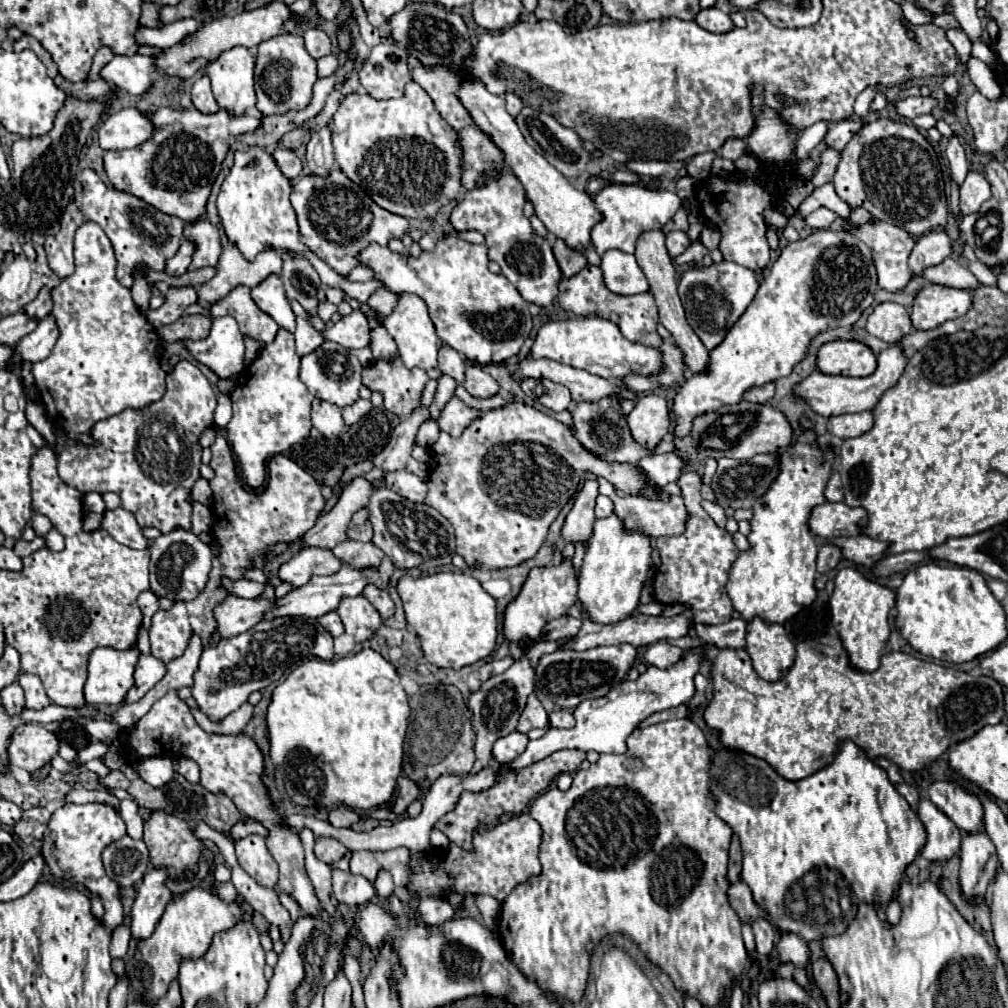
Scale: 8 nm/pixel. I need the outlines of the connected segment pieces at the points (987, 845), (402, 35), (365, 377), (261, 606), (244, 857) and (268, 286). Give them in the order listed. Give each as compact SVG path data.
M985 832L963 834L961 840L961 872L959 884L967 900L977 902L985 896L987 884L993 880L999 858L991 838Z
M409 2L401 12L397 12L389 20L389 24L397 44L405 46L411 52L411 56L415 56L425 66L435 66L435 64L457 66L471 52L471 42L465 22L461 20L459 14L449 12L443 6Z
M399 356L395 362L377 360L373 366L363 367L362 384L385 396L385 408L401 418L407 418L419 404L419 394L429 376L421 368L407 368Z
M229 596L225 602L221 602L215 608L215 620L219 626L219 632L213 636L213 646L223 640L237 636L241 632L247 632L257 622L265 618L265 610L273 610L273 602L277 598L237 598Z
M259 834L245 836L235 842L235 854L241 868L261 886L275 888L277 886L277 862L269 854L265 846L265 838Z
M271 274L269 278L265 278L251 290L251 298L265 314L269 314L279 324L279 328L285 328L289 332L295 330L295 314L287 302L279 276Z

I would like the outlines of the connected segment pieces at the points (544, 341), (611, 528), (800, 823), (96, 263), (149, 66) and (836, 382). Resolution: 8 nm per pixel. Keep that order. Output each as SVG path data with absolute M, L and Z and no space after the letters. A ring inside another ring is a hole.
M579 316L563 322L545 324L535 338L531 356L549 358L573 368L581 368L607 380L621 380L631 372L641 376L653 376L663 370L663 354L659 348L627 340L615 322L599 316Z
M615 514L595 520L593 536L579 570L579 604L581 612L597 624L617 624L629 618L639 606L643 580L651 564L649 538L637 532L625 532Z
M845 740L835 756L835 760L831 764L827 764L825 768L817 770L815 774L803 778L803 780L797 780L797 782L787 782L785 778L781 778L765 760L759 760L755 756L749 756L745 752L729 752L729 750L719 750L717 752L717 758L711 762L711 778L715 780L711 784L711 790L717 794L717 808L715 808L715 814L727 822L731 826L731 830L739 836L741 840L741 850L743 850L743 870L741 870L741 880L751 888L751 894L753 894L753 900L757 906L761 906L765 912L769 912L773 924L781 930L781 932L793 932L801 938L805 938L807 942L811 940L817 940L817 938L827 938L827 936L833 936L833 934L841 934L847 924L855 918L857 914L857 906L861 902L869 902L873 906L887 906L889 900L893 898L893 892L895 888L899 886L903 874L905 874L905 868L921 854L925 842L927 842L927 832L925 832L925 826L923 822L919 820L919 816L911 810L911 806L905 802L905 798L901 798L901 794L897 794L895 786L891 786L887 774L883 768L875 766L861 748L857 748L851 740ZM829 870L835 870L849 886L849 892L851 892L851 904L849 904L849 910L843 910L843 906L839 904L839 898L831 898L829 894Z
M85 222L75 234L75 272L63 278L51 290L51 314L57 322L59 338L51 354L31 368L47 416L53 424L59 424L67 432L69 440L75 442L81 434L91 434L91 428L97 420L119 414L125 408L141 410L155 400L161 400L165 394L165 372L157 358L161 338L147 322L143 312L135 306L131 290L117 282L115 270L117 258L107 234L95 222Z
M113 56L113 60L101 70L103 80L115 84L129 94L143 96L151 90L157 74L155 58L149 56Z
M889 346L879 354L879 366L877 370L867 376L867 378L849 378L849 376L827 376L819 370L815 370L811 376L807 376L801 384L795 386L795 394L803 396L805 402L817 412L819 416L835 416L835 414L845 414L845 412L863 412L863 410L873 410L875 404L879 402L881 394L889 388L893 388L907 364L907 356L901 350L901 346Z

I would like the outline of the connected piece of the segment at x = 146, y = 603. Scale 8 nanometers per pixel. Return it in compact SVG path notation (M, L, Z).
M145 590L139 594L139 608L143 612L143 626L149 628L151 626L151 616L159 610L159 602L157 596L151 590Z

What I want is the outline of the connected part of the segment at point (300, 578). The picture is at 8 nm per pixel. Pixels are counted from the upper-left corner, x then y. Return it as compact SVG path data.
M307 546L279 568L279 576L283 582L291 582L293 586L299 588L307 584L311 576L315 574L329 576L335 574L341 566L343 562L331 550L319 546Z

